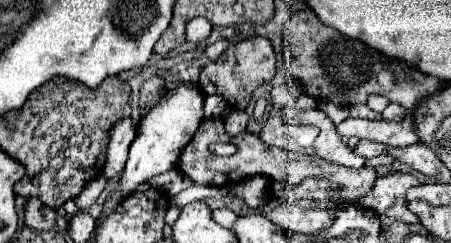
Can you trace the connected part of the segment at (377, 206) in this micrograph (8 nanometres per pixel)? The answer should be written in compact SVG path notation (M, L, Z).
M389 174L389 176L381 176L377 178L373 190L363 196L361 200L357 200L357 204L365 206L365 208L373 208L377 214L385 214L393 216L403 222L417 223L417 216L413 212L409 212L409 208L405 202L405 194L411 186L417 186L417 178L411 174Z

